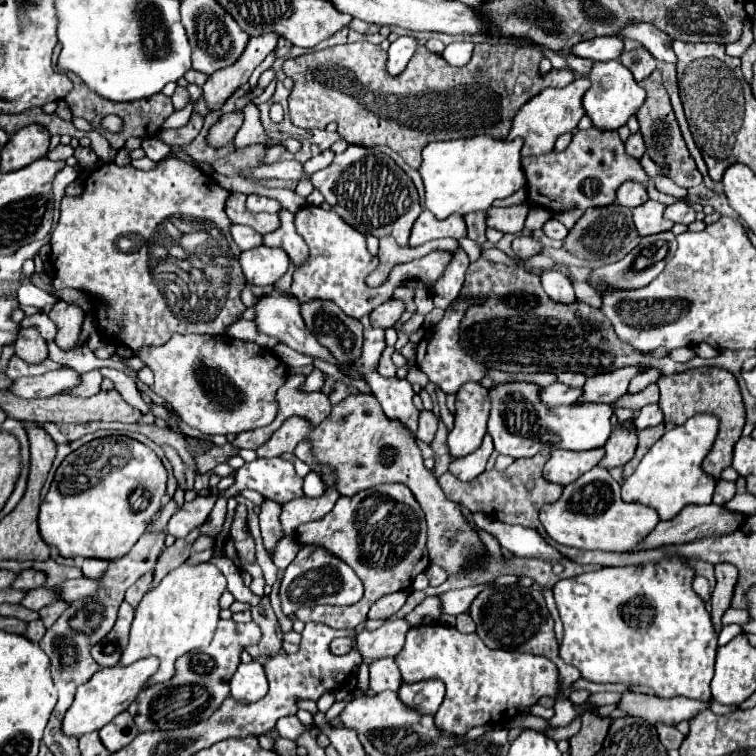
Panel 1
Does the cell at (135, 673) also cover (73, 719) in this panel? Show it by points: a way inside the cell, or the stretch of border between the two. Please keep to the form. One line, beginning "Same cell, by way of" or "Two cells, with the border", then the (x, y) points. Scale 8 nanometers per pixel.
Same cell, by way of (100, 706)

